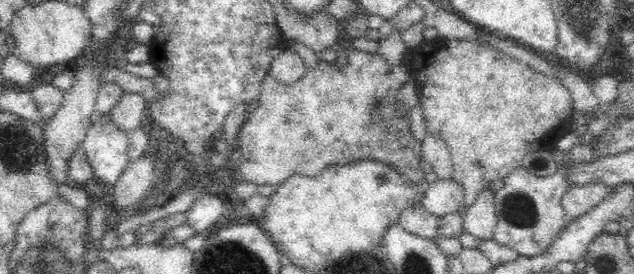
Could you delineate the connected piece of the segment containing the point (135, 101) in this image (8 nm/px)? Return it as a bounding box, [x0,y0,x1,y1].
[110,94,149,131]

